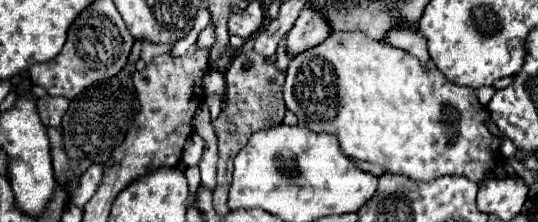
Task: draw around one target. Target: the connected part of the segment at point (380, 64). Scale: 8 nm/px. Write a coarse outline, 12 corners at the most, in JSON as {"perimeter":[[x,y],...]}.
{"perimeter":[[364,32],[290,58],[286,108],[348,158],[484,180],[472,88]]}

